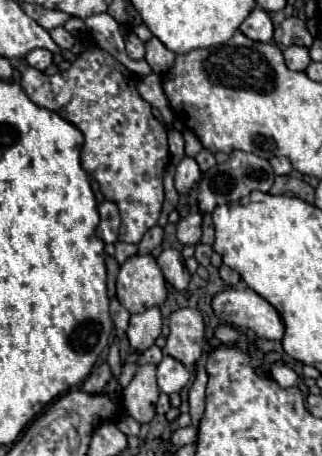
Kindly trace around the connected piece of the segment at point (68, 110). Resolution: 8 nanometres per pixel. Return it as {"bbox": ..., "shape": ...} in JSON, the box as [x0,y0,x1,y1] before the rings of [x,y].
{"bbox":[16,45,168,243],"shape":[[[92,45],[70,65],[68,71],[58,75],[46,75],[34,67],[30,67],[24,59],[16,65],[20,71],[20,85],[24,87],[26,95],[38,105],[50,111],[56,111],[60,117],[68,119],[74,127],[78,127],[84,135],[84,145],[80,153],[82,169],[92,175],[100,191],[106,199],[116,201],[122,217],[122,225],[118,231],[118,241],[122,243],[138,243],[142,235],[156,225],[162,201],[164,201],[164,187],[162,187],[162,173],[168,161],[168,141],[164,125],[152,115],[152,107],[138,95],[136,91],[136,75],[130,73],[122,63],[118,63],[110,53],[102,51],[100,47]]]}

